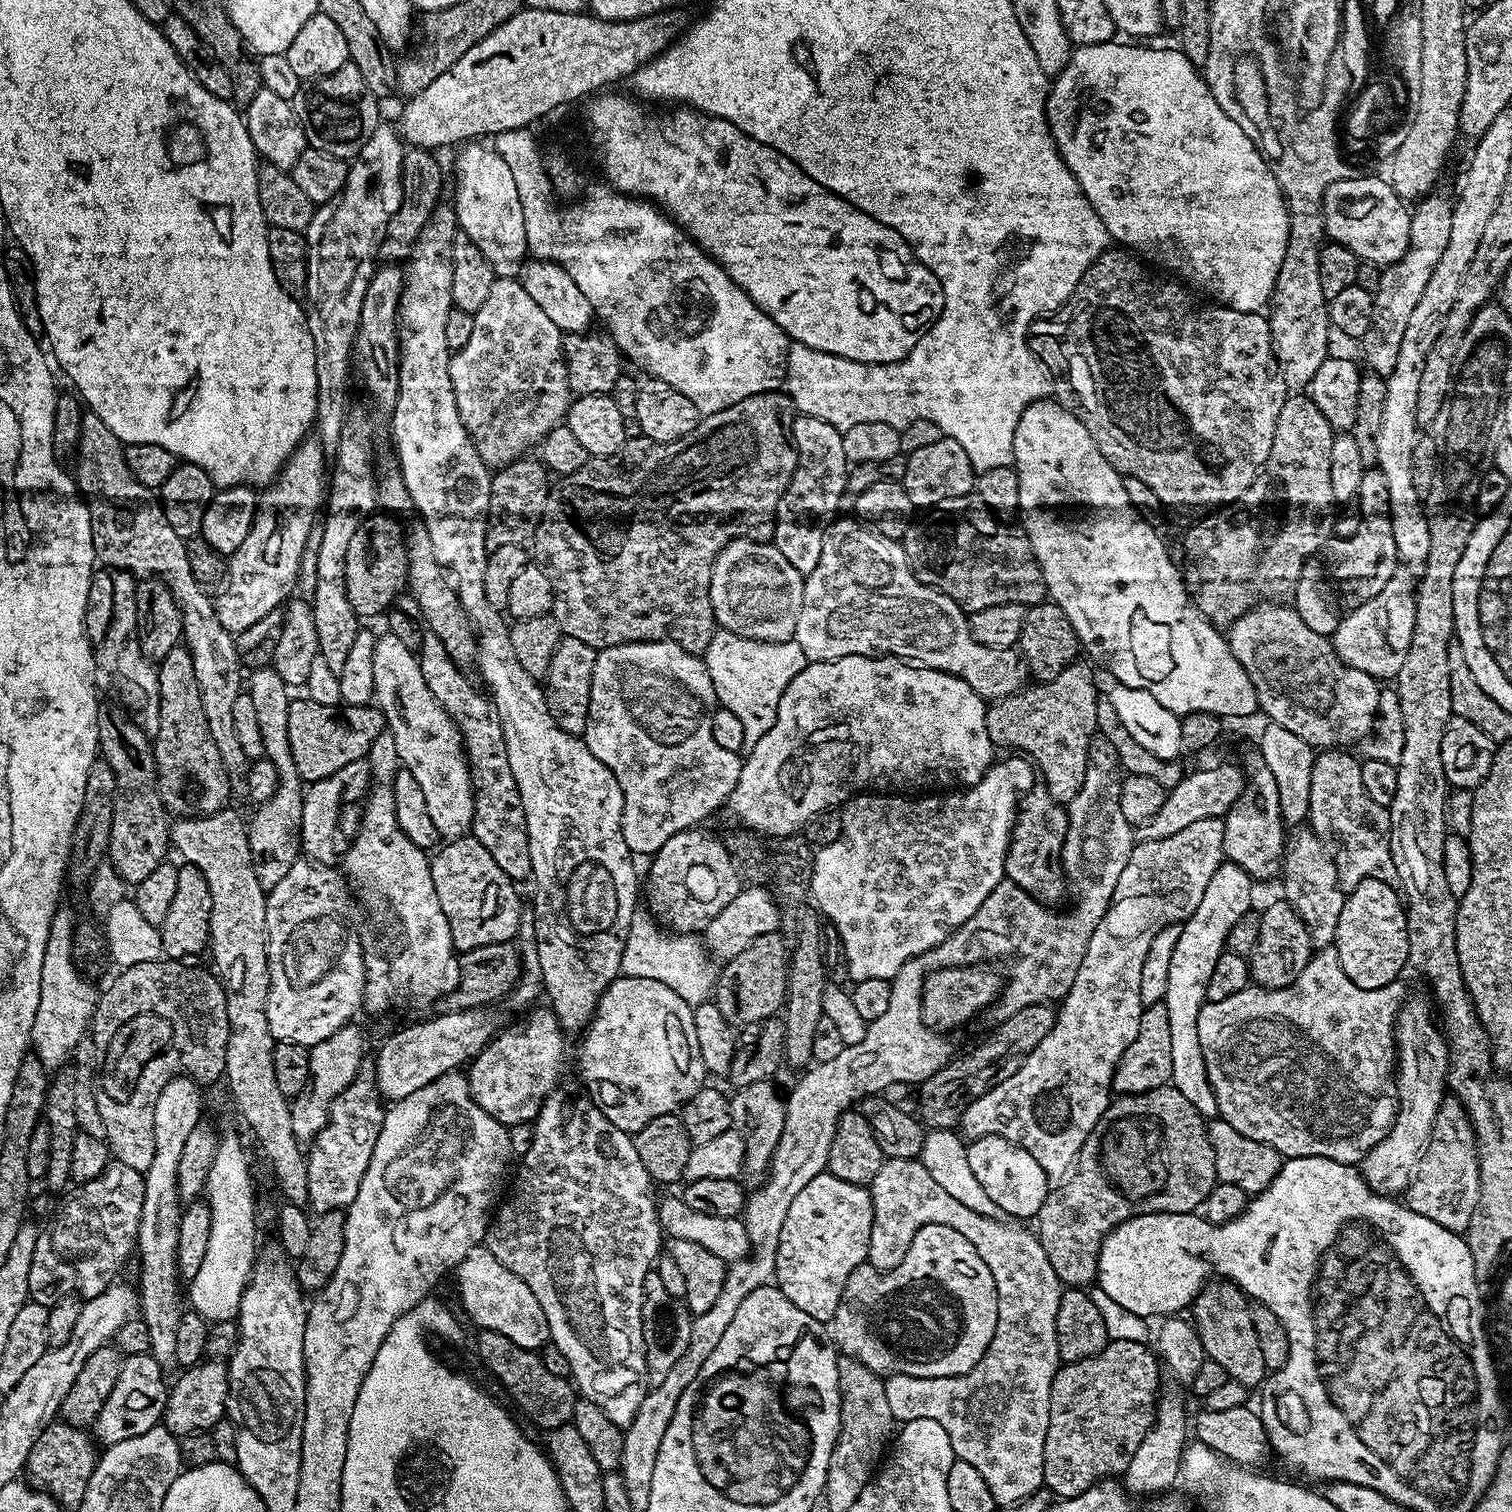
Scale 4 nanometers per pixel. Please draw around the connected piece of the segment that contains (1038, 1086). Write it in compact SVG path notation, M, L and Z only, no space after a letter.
M1207 817L1202 821L1193 822L1184 830L1179 830L1172 837L1164 837L1161 840L1141 840L1133 847L1130 858L1126 862L1126 870L1122 870L1122 878L1118 878L1118 886L1112 895L1112 905L1106 910L1104 917L1098 921L1092 935L1088 937L1088 949L1084 955L1084 961L1079 970L1076 971L1076 977L1070 986L1067 996L1064 997L1059 1005L1055 1024L1052 1025L1051 1030L1046 1034L1046 1038L1042 1038L1042 1042L1038 1042L1038 1046L1028 1055L1026 1062L1022 1062L1018 1074L1010 1074L1010 1078L1006 1078L1002 1083L996 1084L989 1092L982 1094L982 1098L978 1098L973 1104L968 1105L968 1109L962 1117L962 1129L964 1128L965 1133L963 1132L963 1135L965 1137L975 1138L995 1134L1004 1136L1006 1139L1014 1141L1015 1144L1020 1144L1026 1150L1030 1150L1030 1154L1034 1154L1034 1158L1038 1158L1038 1166L1042 1166L1042 1170L1048 1176L1049 1181L1052 1182L1063 1181L1073 1171L1076 1158L1079 1156L1086 1138L1094 1130L1094 1126L1100 1121L1101 1116L1109 1111L1108 1092L1110 1093L1112 1088L1112 1073L1116 1071L1116 1066L1120 1063L1121 1054L1128 1049L1130 1042L1134 1042L1134 1038L1140 1029L1142 1019L1142 1011L1140 1012L1140 1007L1142 1007L1140 975L1142 974L1142 966L1148 957L1150 946L1163 928L1179 925L1192 916L1194 910L1198 910L1198 902L1202 902L1202 894L1206 890L1206 886L1210 886L1210 878L1214 878L1214 870L1218 870L1218 866L1225 863L1225 860L1224 821L1214 817Z

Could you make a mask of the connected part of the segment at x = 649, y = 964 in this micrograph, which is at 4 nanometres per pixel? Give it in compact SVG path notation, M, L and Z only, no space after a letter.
M637 927L628 934L628 944L624 947L622 954L622 962L620 963L621 973L625 976L637 976L638 978L650 978L662 982L666 986L670 986L670 990L674 990L678 995L686 1001L687 1004L697 1005L707 1001L714 992L714 968L706 964L705 949L702 947L701 941L692 934L667 934L662 936L660 933L646 928Z

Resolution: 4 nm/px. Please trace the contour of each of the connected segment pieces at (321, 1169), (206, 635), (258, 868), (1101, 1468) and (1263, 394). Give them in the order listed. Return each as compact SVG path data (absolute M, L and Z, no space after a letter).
M360 1074L344 1085L332 1100L328 1109L328 1123L321 1128L316 1139L311 1141L307 1151L308 1162L308 1204L313 1213L329 1212L335 1208L344 1210L354 1202L358 1194L358 1186L362 1186L362 1178L366 1174L366 1166L370 1166L370 1154L374 1154L374 1142L378 1142L378 1134L384 1125L385 1105L371 1075Z
M89 410L80 417L80 443L76 445L75 464L76 490L88 507L96 560L104 563L101 565L105 569L129 572L137 578L155 578L168 587L180 607L182 640L194 662L194 678L198 678L206 726L210 726L225 770L230 774L243 773L246 757L234 734L234 698L242 694L239 672L242 657L236 653L233 633L216 621L213 597L207 596L204 593L207 591L190 574L185 537L174 534L174 526L166 522L166 514L160 509L153 489L142 486L142 482L130 474L120 439L102 418Z
M271 666L260 668L252 676L252 681L247 681L247 695L254 698L254 711L258 713L258 730L262 730L264 739L264 756L274 764L274 770L278 770L278 786L274 794L264 804L255 809L256 813L246 824L248 841L250 842L250 854L254 862L254 874L258 874L258 882L265 890L270 890L286 878L290 866L294 866L296 860L301 859L302 849L300 847L300 831L302 830L302 802L304 801L305 785L298 774L298 766L294 766L294 754L290 750L288 741L288 705L290 703L289 685L277 674L276 669Z
M1109 1340L1098 1354L1057 1368L1050 1386L1050 1426L1044 1447L1043 1487L1053 1497L1082 1494L1101 1478L1120 1474L1116 1472L1131 1465L1132 1455L1152 1429L1161 1391L1162 1364L1148 1347L1147 1343Z
M1115 250L1103 252L1088 267L1086 274L1082 274L1074 294L1065 304L1060 305L1047 318L1033 320L1031 331L1035 335L1030 340L1032 351L1052 373L1059 392L1061 388L1060 396L1058 392L1059 403L1065 408L1071 408L1073 414L1086 426L1086 430L1090 430L1090 438L1094 438L1106 462L1110 462L1110 466L1114 466L1121 476L1138 478L1146 482L1146 486L1150 486L1150 490L1158 494L1158 498L1168 510L1208 507L1211 509L1213 506L1233 504L1254 482L1266 458L1270 458L1270 446L1274 446L1274 430L1278 426L1278 414L1282 414L1282 406L1290 395L1288 384L1280 371L1276 349L1273 347L1269 317L1260 312L1243 312L1225 308L1219 302L1209 302L1175 279L1163 280L1162 277L1155 276L1151 272L1153 269L1141 263L1135 255L1124 250L1116 251L1120 252Z

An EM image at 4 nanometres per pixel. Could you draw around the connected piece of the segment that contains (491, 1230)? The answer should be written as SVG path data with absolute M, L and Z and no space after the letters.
M553 1090L544 1099L544 1105L540 1108L540 1113L536 1115L532 1124L530 1150L526 1150L526 1154L519 1161L520 1169L516 1172L516 1185L512 1188L512 1197L508 1201L505 1199L495 1209L488 1226L486 1246L490 1250L490 1254L494 1254L494 1258L498 1258L498 1262L502 1262L502 1266L506 1266L506 1270L510 1270L518 1278L522 1278L522 1282L526 1282L526 1286L530 1286L530 1290L534 1290L534 1298L538 1298L538 1306L542 1306L542 1314L546 1314L551 1343L556 1344L558 1350L562 1350L562 1354L566 1354L567 1360L570 1361L571 1379L574 1381L579 1395L581 1397L593 1396L596 1400L608 1400L602 1404L602 1411L608 1421L617 1426L626 1426L630 1422L634 1422L634 1414L650 1387L646 1370L646 1354L644 1353L642 1306L644 1305L646 1274L653 1271L662 1252L662 1229L657 1201L655 1199L652 1201L648 1197L650 1177L638 1158L635 1139L629 1133L618 1130L618 1126L614 1126L614 1122L607 1120L595 1099L587 1099L564 1100L560 1090Z

